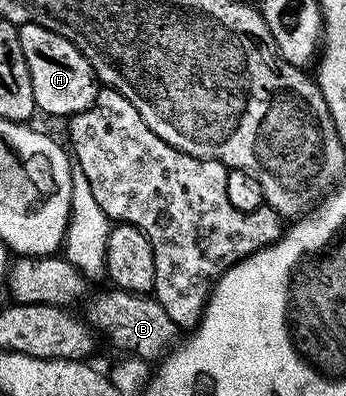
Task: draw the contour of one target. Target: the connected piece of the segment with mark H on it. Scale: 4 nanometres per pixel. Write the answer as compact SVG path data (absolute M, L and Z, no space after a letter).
M24 24L18 27L20 48L24 48L24 60L28 60L28 76L32 76L32 96L35 107L46 114L65 119L84 112L94 103L100 86L94 77L90 61L64 36L44 28L40 24Z

